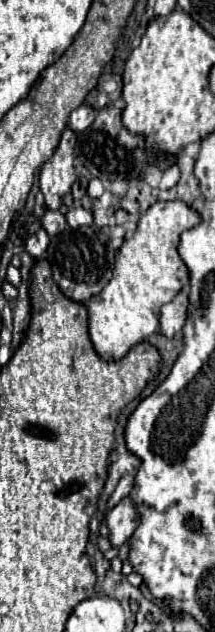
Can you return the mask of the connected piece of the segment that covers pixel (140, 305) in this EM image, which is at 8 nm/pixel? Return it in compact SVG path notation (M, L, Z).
M181 200L155 202L141 214L133 236L117 250L113 278L87 302L89 336L103 360L121 360L135 344L157 332L161 306L189 282L189 272L177 254L179 234L199 222L199 214Z

